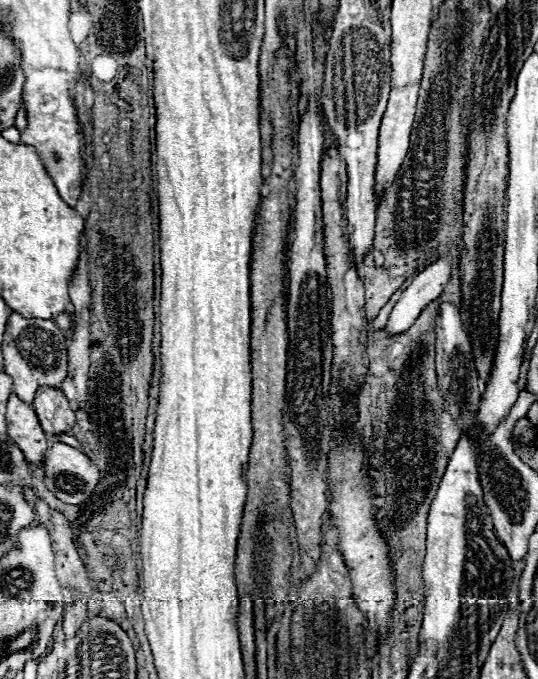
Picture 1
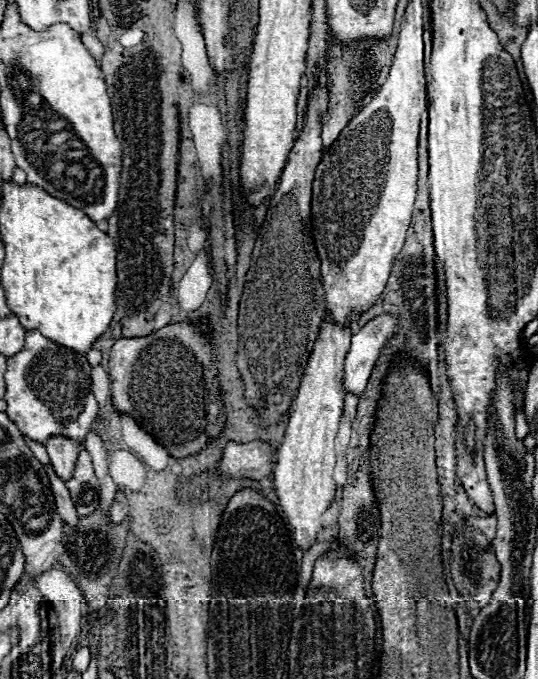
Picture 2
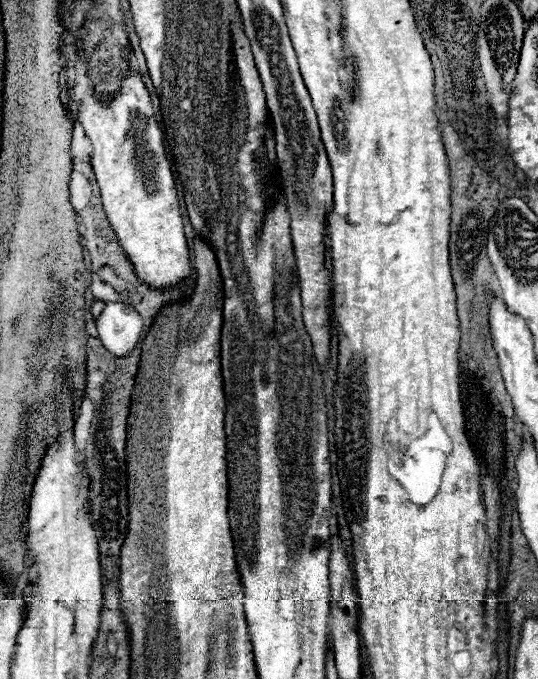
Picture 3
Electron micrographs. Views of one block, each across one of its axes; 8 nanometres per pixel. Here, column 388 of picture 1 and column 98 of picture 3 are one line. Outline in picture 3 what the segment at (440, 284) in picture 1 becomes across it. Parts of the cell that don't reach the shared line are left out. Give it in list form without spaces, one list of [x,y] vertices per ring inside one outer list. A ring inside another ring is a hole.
[[[106,302],[102,314],[96,320],[96,330],[102,344],[120,358],[138,346],[142,334],[142,318],[130,304]]]

